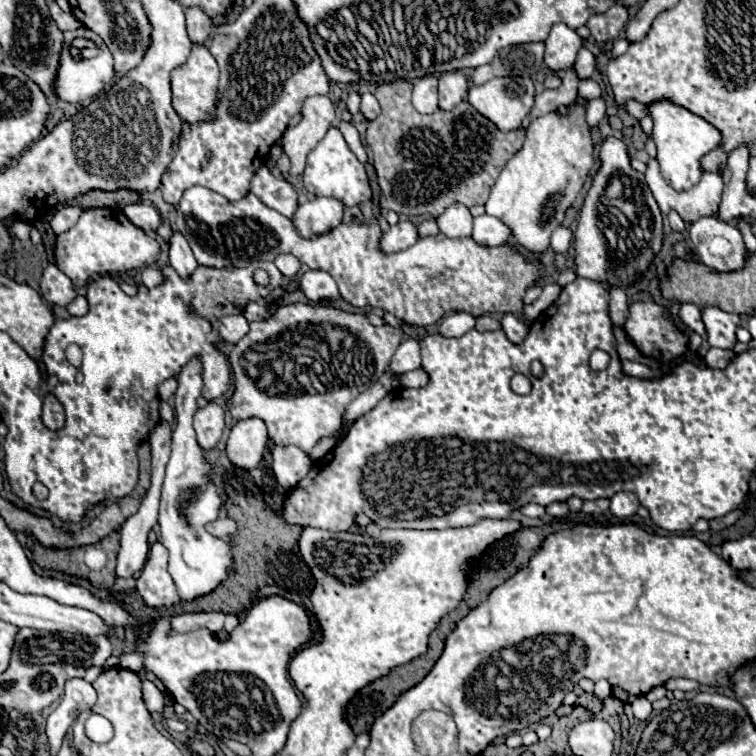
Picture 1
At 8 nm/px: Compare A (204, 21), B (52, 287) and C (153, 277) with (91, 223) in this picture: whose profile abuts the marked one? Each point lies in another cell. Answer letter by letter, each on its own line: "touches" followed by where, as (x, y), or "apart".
A: apart
B: touches (66, 275)
C: touches (144, 266)

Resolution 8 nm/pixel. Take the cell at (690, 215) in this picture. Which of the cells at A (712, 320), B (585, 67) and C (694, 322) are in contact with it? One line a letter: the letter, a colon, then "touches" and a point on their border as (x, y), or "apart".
A: apart
B: apart
C: apart

